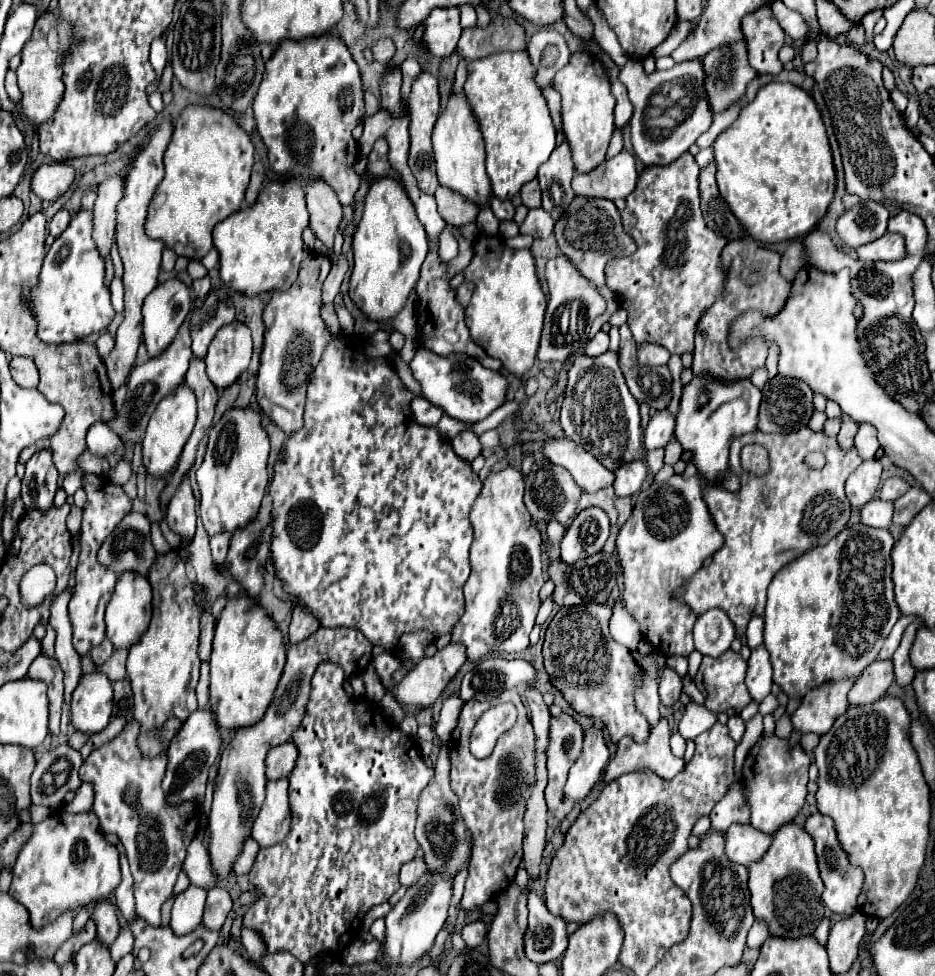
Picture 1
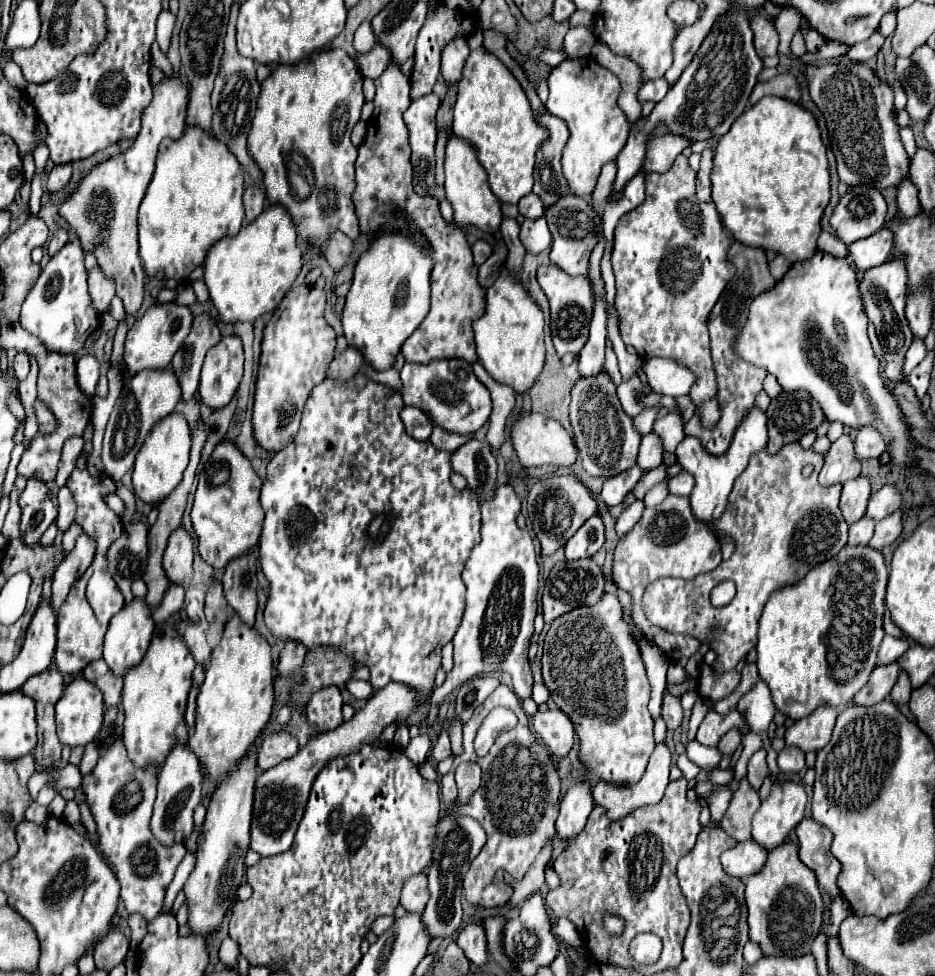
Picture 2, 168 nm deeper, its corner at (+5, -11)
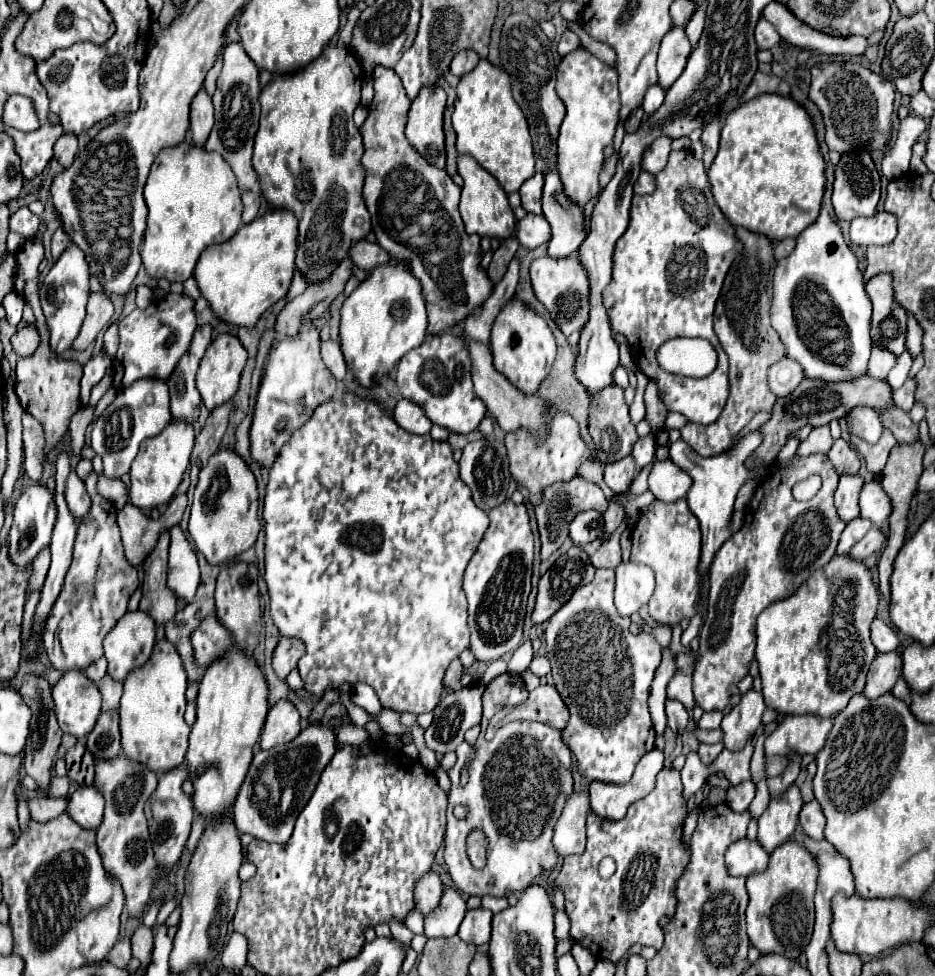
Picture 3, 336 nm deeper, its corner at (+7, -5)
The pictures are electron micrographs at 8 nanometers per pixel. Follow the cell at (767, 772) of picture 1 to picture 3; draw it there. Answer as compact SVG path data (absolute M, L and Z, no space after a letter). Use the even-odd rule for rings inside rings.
M792 785L780 801L770 801L768 809L758 819L758 841L768 853L790 839L798 825L798 813L802 805L804 801L796 785Z

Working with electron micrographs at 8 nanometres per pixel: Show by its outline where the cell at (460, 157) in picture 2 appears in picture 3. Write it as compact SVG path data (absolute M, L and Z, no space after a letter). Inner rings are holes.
M458 155L458 173L464 179L460 213L462 213L466 231L476 233L480 237L492 237L492 239L512 237L516 231L516 217L514 217L514 211L508 203L508 195L496 183L496 179L488 171L484 171L470 155Z

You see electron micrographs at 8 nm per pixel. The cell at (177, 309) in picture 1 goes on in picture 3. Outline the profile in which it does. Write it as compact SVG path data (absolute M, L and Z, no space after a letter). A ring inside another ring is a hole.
M170 293L164 299L152 301L148 309L134 309L120 319L120 347L114 359L118 371L114 385L118 389L132 385L138 379L168 379L178 365L180 357L188 351L192 335L198 327L194 301L186 295Z

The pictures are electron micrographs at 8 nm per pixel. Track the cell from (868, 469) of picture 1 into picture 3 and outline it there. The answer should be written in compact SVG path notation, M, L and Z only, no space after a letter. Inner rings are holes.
M842 475L838 489L834 493L834 505L838 511L838 517L844 519L846 523L850 523L852 519L856 519L860 515L860 507L858 507L858 495L860 495L860 487L862 487L862 477L860 475Z

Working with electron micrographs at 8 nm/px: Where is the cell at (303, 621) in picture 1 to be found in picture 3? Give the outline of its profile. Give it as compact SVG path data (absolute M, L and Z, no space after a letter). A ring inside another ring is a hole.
M282 637L274 649L272 667L280 679L286 679L286 675L298 665L298 659L304 653L304 645L298 639Z

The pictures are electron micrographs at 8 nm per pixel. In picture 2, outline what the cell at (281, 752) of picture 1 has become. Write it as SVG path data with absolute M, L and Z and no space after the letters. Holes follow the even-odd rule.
M278 731L262 741L258 749L258 771L268 771L278 763L290 759L290 755L298 753L298 741L288 731Z

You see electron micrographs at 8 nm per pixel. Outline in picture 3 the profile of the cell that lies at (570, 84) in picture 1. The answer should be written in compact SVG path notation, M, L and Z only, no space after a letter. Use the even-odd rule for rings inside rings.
M578 47L566 55L558 65L558 95L566 105L566 117L558 135L558 173L564 193L584 207L590 199L600 195L598 175L604 163L604 147L612 143L618 125L618 71L600 61L588 49Z

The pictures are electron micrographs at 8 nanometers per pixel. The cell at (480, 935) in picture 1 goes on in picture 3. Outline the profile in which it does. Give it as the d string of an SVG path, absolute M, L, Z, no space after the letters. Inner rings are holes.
M478 907L466 913L462 925L460 925L460 939L474 945L484 945L490 941L490 923L492 923L492 911Z

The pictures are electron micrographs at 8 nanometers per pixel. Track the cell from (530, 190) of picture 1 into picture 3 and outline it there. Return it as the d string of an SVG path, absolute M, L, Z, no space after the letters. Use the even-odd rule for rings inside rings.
M536 173L520 187L522 207L528 213L542 213L542 185L544 185L544 175Z

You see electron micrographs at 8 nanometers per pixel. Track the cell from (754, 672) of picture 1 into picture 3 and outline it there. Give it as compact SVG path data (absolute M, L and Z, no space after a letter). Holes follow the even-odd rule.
M754 689L748 691L722 721L724 747L730 751L742 751L744 745L754 737L754 733L762 725L764 709L766 705L762 693Z

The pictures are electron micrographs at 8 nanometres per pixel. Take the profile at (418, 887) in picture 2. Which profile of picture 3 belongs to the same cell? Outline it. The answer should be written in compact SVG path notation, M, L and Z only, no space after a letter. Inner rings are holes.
M428 873L424 875L418 883L416 883L416 909L422 915L432 913L432 909L436 909L436 905L440 905L440 893L444 893L444 883L440 881L440 877L436 873Z

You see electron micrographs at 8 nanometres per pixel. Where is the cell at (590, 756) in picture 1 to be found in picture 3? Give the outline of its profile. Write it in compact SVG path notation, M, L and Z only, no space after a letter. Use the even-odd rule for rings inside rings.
M574 793L564 811L562 817L556 823L554 829L554 849L560 857L582 853L586 845L586 817L590 813L590 803L586 793Z

